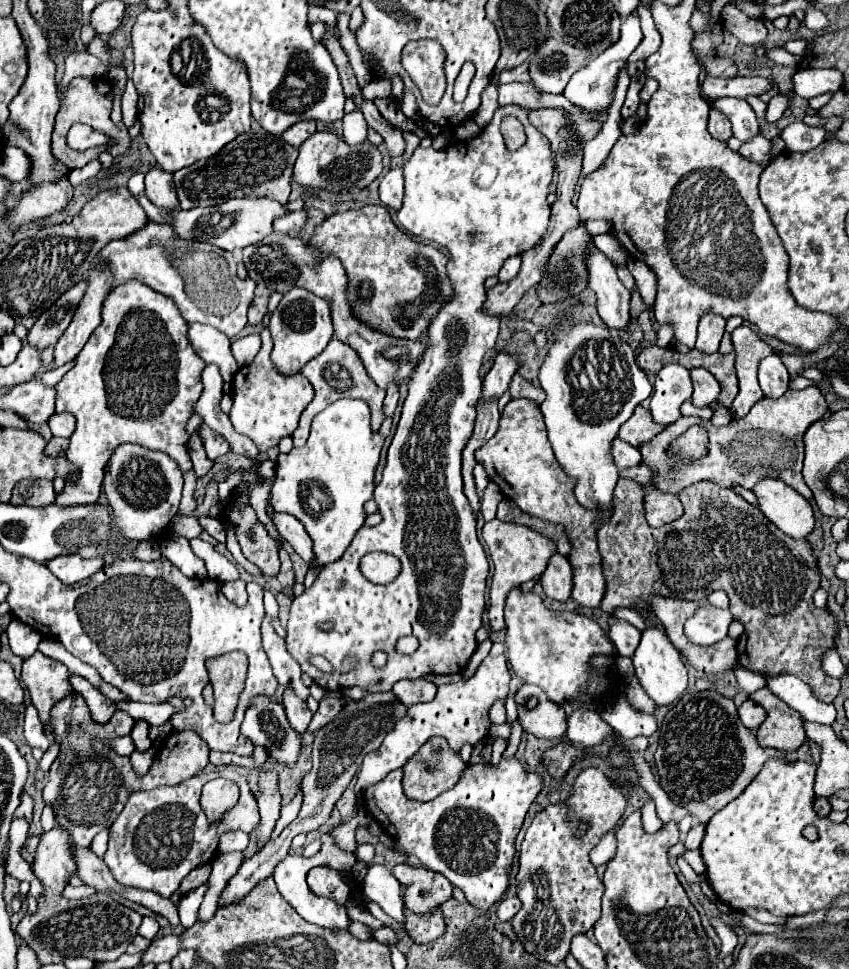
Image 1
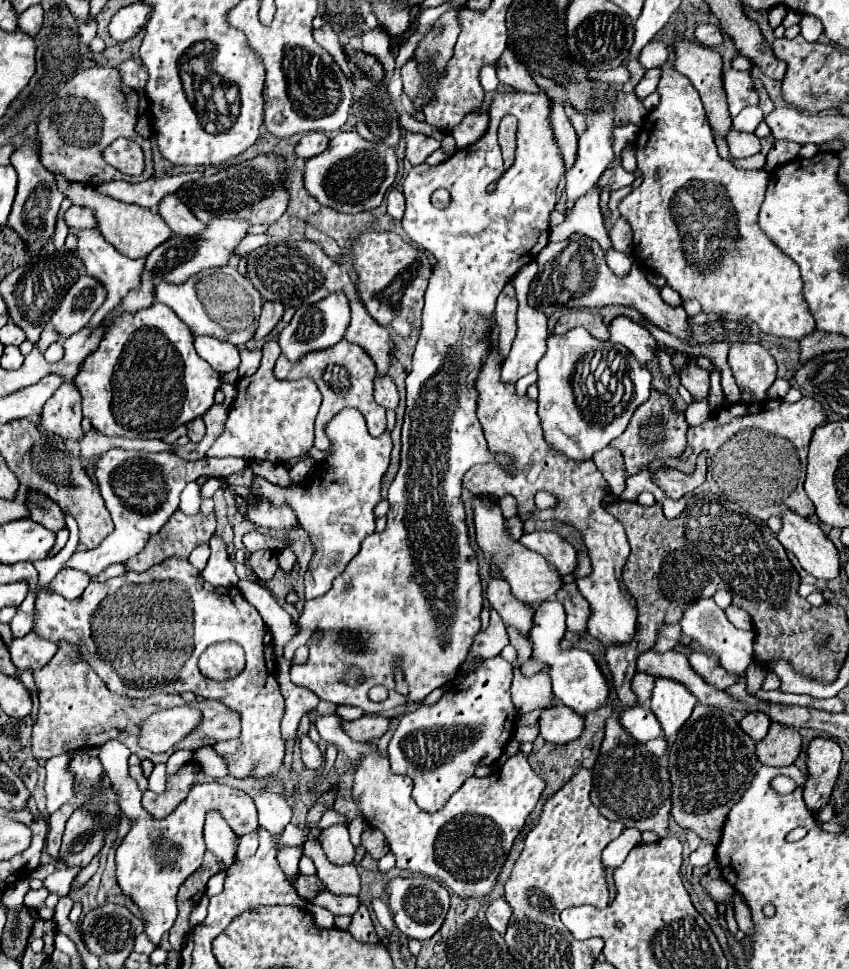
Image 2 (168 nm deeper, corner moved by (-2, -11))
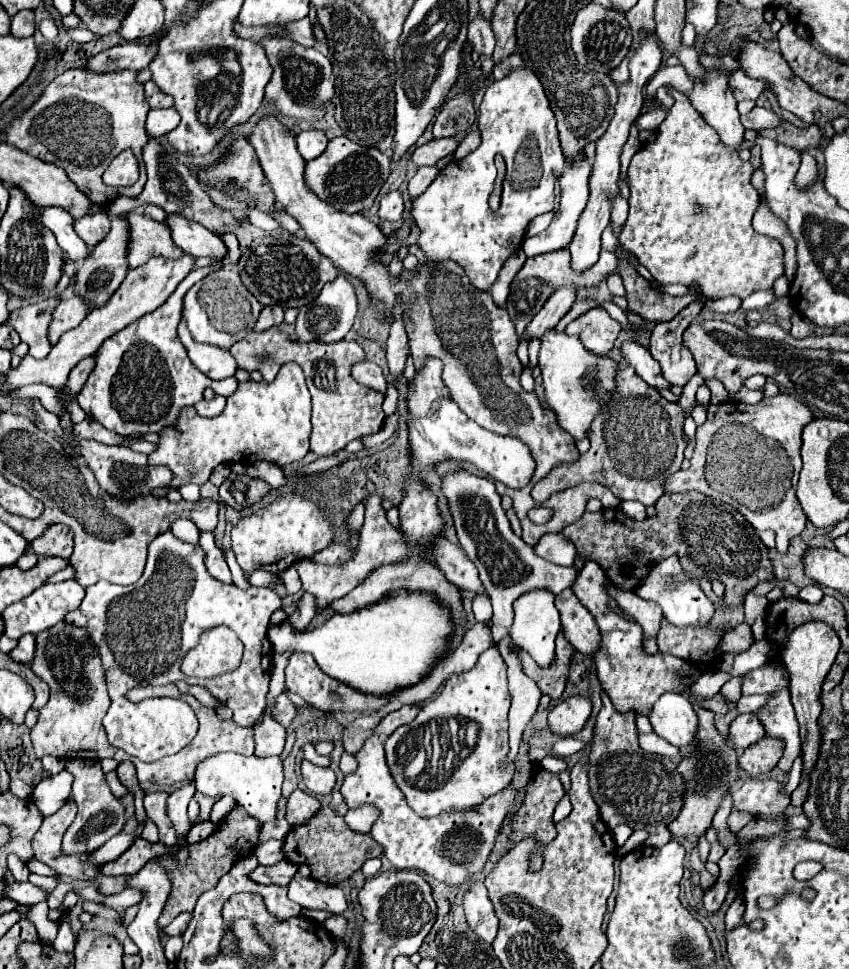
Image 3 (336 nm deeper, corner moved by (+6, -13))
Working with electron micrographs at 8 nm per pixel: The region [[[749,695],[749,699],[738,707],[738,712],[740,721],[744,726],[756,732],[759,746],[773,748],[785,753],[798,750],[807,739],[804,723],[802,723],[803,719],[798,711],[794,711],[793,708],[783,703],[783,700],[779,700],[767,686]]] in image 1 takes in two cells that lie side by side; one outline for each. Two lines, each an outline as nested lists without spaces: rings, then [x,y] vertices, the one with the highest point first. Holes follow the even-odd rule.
[[[767,686],[749,695],[749,699],[763,706],[767,713],[763,724],[756,731],[759,746],[785,753],[798,750],[807,739],[803,719],[798,711],[779,700]]]
[[[747,699],[741,705],[738,707],[740,721],[742,721],[746,728],[756,732],[767,716],[766,710],[752,699]]]

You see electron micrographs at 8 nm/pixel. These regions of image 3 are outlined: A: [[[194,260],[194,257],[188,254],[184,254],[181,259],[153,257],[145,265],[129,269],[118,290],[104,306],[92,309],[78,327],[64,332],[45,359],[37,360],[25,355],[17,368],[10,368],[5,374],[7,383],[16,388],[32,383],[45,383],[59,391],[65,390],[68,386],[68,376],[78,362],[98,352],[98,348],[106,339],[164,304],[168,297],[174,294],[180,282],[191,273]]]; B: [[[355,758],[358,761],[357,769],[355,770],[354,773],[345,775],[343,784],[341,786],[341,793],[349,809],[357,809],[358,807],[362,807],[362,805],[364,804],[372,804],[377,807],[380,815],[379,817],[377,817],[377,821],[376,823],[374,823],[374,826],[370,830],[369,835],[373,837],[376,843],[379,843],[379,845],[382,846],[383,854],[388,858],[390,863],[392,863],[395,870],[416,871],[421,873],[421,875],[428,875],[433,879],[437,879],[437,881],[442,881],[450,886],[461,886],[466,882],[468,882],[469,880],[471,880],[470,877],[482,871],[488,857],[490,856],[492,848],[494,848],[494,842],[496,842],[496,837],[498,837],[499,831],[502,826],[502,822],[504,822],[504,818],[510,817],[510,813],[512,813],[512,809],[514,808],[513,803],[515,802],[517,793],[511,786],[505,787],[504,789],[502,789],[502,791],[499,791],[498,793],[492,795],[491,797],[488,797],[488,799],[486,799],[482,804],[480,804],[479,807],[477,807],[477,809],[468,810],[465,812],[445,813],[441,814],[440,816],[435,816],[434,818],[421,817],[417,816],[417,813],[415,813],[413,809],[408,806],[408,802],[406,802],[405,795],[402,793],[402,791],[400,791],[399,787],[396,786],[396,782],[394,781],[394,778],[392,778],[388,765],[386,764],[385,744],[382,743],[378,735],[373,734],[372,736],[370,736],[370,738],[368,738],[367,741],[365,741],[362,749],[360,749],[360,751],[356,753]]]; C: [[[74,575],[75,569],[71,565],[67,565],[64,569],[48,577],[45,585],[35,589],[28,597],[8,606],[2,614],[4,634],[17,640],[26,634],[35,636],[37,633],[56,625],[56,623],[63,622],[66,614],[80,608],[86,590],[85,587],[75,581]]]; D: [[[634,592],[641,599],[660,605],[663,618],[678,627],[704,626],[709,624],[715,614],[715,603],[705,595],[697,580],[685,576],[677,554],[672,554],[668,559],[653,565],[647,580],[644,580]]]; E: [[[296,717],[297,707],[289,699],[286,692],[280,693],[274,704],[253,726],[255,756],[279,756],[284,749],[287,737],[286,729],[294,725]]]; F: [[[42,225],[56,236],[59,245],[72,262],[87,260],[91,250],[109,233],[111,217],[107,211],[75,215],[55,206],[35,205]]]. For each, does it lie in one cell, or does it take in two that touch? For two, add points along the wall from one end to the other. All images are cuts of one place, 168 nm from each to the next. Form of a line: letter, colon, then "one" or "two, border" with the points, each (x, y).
A: one
B: one
C: two, border (73, 579), (59, 581), (46, 583)
D: one
E: two, border (268, 711), (276, 720), (285, 729)
F: two, border (74, 217), (72, 220), (73, 229), (77, 236), (91, 249)

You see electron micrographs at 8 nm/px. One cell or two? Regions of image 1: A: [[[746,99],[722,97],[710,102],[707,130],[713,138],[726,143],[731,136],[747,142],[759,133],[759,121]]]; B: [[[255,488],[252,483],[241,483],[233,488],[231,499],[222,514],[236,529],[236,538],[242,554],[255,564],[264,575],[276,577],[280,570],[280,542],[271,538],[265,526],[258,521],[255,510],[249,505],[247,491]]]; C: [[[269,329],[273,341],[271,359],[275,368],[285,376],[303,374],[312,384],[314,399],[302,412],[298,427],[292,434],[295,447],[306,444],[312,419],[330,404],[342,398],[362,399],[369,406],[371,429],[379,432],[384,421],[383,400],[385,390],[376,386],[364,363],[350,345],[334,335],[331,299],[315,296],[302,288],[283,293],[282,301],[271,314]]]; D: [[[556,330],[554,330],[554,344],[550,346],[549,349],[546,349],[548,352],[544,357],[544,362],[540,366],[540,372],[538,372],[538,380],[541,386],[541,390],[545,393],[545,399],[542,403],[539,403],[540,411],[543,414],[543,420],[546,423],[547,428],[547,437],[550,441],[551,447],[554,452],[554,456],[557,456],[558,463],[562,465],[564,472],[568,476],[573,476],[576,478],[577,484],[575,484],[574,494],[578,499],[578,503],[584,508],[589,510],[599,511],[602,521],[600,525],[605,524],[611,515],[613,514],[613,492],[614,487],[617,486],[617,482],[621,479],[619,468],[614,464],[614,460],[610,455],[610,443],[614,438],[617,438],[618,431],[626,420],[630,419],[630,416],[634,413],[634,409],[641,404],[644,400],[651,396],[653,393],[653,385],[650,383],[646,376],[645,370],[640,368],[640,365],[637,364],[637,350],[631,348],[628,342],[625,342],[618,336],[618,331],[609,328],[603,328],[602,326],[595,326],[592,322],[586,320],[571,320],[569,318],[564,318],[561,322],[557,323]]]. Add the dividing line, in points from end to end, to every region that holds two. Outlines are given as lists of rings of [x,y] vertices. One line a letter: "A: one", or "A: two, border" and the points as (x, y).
A: two, border (711, 107), (716, 107), (727, 117), (733, 135)
B: one
C: two, border (333, 334), (323, 350), (310, 359), (299, 370), (300, 372)
D: one

